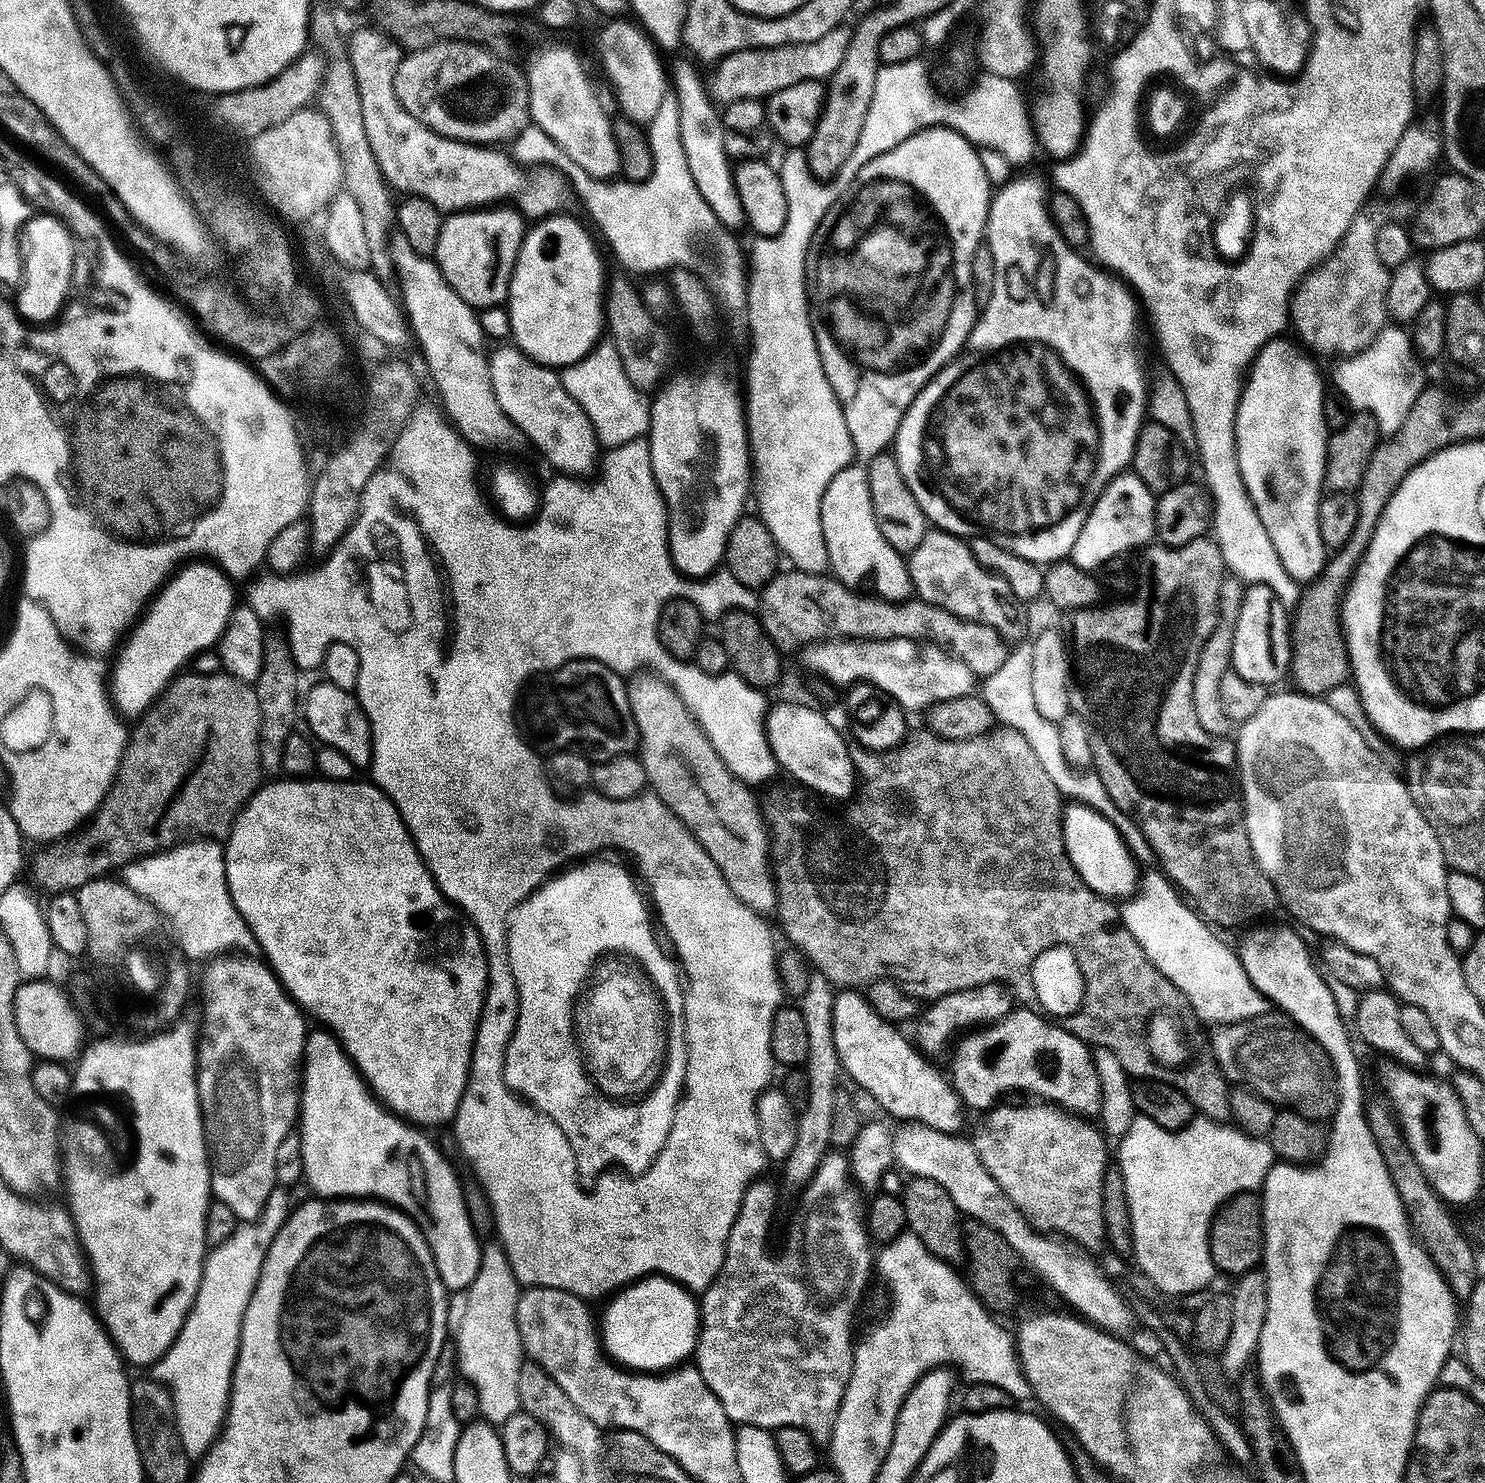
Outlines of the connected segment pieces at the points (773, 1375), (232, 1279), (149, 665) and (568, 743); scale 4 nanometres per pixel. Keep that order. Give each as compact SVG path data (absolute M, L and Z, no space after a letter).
M835 1150L829 1151L824 1159L816 1167L812 1179L804 1185L800 1196L800 1209L796 1212L796 1217L792 1220L792 1225L788 1228L788 1241L784 1244L784 1249L777 1256L768 1253L768 1231L772 1228L772 1215L776 1212L776 1188L765 1178L757 1178L748 1185L744 1191L744 1197L740 1203L740 1212L736 1220L732 1223L732 1229L728 1235L728 1241L724 1247L724 1264L720 1268L720 1274L716 1280L704 1289L698 1300L700 1310L700 1335L696 1342L694 1353L694 1367L702 1374L706 1386L714 1390L718 1402L729 1410L735 1408L745 1408L748 1411L747 1423L775 1430L777 1428L801 1428L810 1434L817 1442L831 1441L834 1422L838 1418L838 1410L842 1398L846 1394L848 1379L852 1373L854 1363L854 1339L852 1340L852 1318L856 1314L856 1303L860 1300L860 1295L864 1292L864 1286L868 1282L868 1275L874 1272L874 1248L870 1243L868 1229L862 1219L862 1212L856 1209L856 1196L853 1181L850 1179L850 1160Z
M273 1187L259 1218L244 1222L213 1252L211 1249L205 1255L204 1273L186 1322L168 1353L157 1364L151 1365L151 1379L159 1380L172 1395L176 1429L189 1461L196 1462L203 1458L224 1427L246 1306L250 1306L264 1256L278 1230L288 1219L288 1192L287 1187Z
M194 563L187 564L190 565L163 581L152 604L150 600L146 611L135 621L134 627L115 653L112 700L121 713L128 708L136 708L144 714L148 712L148 707L157 703L152 696L152 684L156 684L156 656L178 656L178 662L187 665L191 656L206 651L211 644L213 647L219 641L232 616L232 584L224 578L196 580L196 568L192 565Z
M578 660L563 664L550 672L541 672L524 685L514 712L518 731L537 750L572 750L599 762L615 756L627 756L637 751L640 735L632 713L632 698L625 677L597 660Z

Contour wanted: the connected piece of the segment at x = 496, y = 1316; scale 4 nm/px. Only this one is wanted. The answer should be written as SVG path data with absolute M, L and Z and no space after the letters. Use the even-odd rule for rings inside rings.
M485 1243L481 1249L479 1272L467 1289L467 1309L456 1332L458 1338L454 1340L454 1347L459 1375L462 1374L479 1394L481 1419L501 1426L521 1409L518 1381L524 1355L516 1320L520 1283L503 1245L495 1243Z

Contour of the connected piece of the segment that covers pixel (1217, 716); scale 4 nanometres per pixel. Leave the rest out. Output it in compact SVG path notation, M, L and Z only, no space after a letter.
M1225 575L1222 586L1218 590L1218 610L1220 617L1214 626L1214 634L1206 638L1206 646L1202 646L1202 654L1198 654L1198 666L1194 670L1194 715L1198 723L1211 736L1228 736L1233 731L1234 721L1226 714L1222 706L1222 677L1232 667L1232 651L1234 650L1234 626L1238 622L1238 612L1242 610L1242 598L1245 585L1234 575Z

